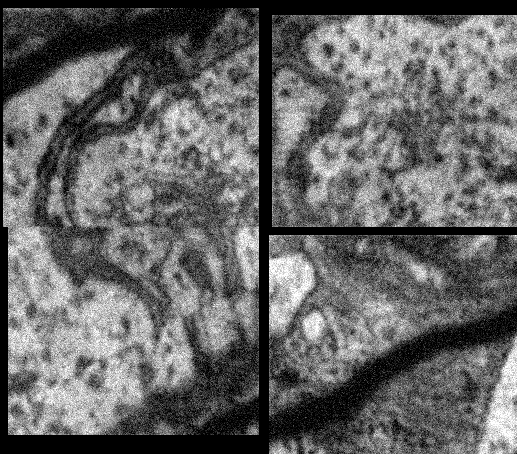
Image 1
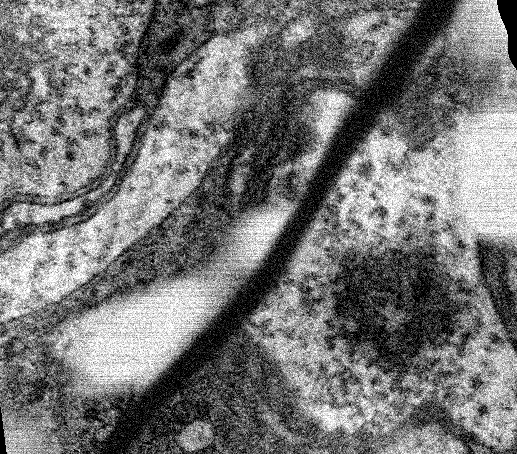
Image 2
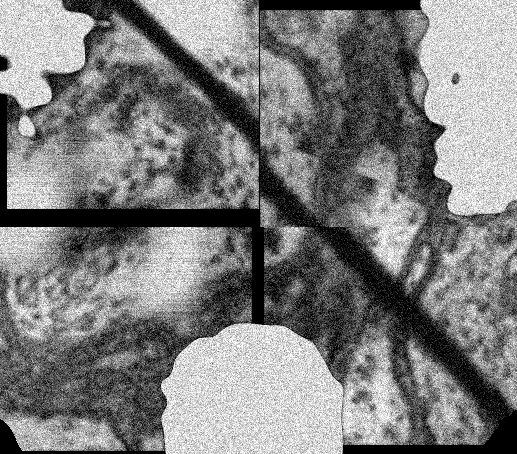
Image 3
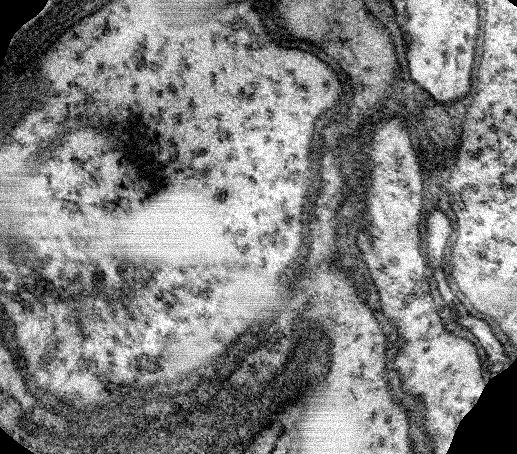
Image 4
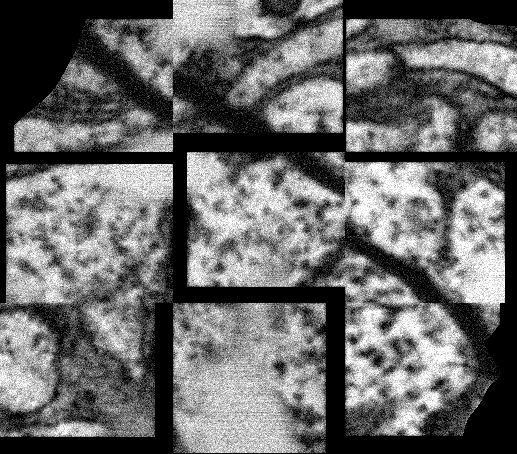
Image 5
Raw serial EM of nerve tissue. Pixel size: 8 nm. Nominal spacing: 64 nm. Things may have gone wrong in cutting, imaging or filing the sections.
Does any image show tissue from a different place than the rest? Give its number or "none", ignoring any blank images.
none

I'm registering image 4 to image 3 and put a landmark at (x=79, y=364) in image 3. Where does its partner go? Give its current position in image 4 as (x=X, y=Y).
(x=108, y=402)

